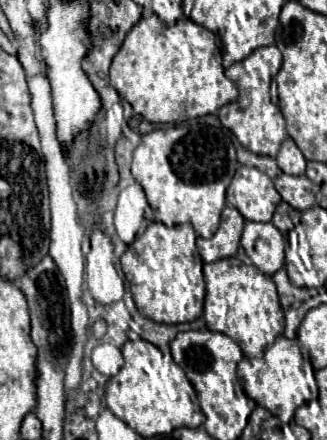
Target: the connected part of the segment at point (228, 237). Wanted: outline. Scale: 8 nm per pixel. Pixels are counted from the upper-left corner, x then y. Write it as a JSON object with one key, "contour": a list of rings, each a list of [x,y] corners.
{"contour":[[[226,207],[222,211],[222,221],[220,221],[218,231],[210,239],[202,239],[202,237],[196,239],[200,257],[206,263],[212,263],[212,261],[236,255],[240,247],[242,227],[244,227],[244,217],[238,213],[238,209]]]}

